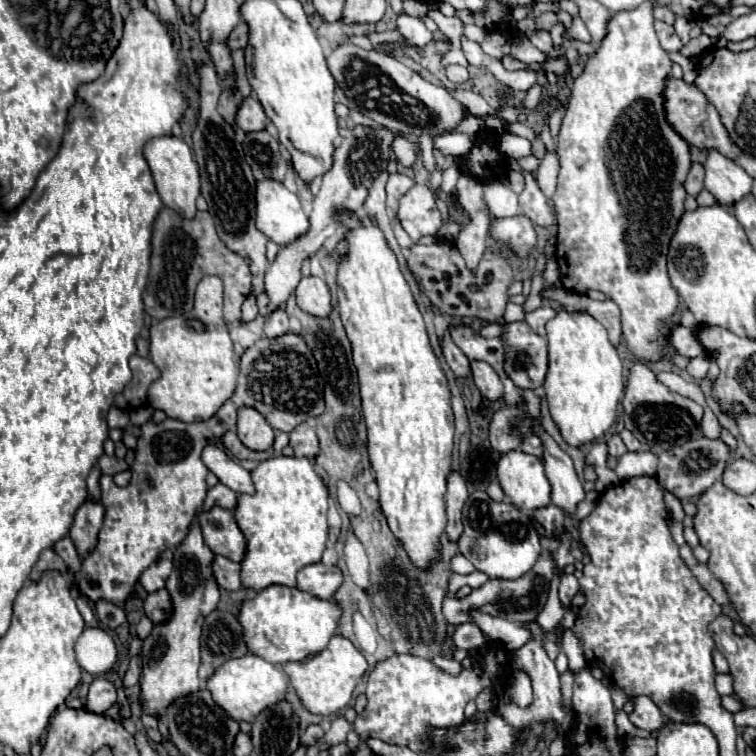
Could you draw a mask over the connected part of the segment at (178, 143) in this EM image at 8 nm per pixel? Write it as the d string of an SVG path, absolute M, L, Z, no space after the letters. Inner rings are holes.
M163 135L163 137L153 137L145 143L143 147L143 155L149 163L151 175L155 179L155 187L159 197L163 197L163 205L171 207L173 211L177 211L179 215L193 219L195 217L195 199L199 197L199 167L193 159L191 147L175 137L175 135Z

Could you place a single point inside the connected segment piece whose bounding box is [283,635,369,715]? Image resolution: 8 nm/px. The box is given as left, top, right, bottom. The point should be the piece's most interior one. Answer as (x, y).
(324, 682)

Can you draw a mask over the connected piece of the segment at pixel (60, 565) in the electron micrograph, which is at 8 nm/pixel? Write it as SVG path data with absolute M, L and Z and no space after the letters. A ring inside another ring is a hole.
M45 549L45 551L39 555L39 561L37 561L37 565L33 567L33 571L31 571L31 579L37 581L45 571L61 571L63 575L67 573L67 567L65 567L63 559L61 559L53 549Z

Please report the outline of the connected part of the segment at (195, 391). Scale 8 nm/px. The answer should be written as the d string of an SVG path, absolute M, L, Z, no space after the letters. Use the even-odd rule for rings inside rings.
M205 277L199 281L194 296L191 321L182 314L168 317L151 325L151 361L161 369L161 377L149 387L149 403L161 409L171 419L185 423L205 421L217 413L217 409L233 395L237 385L237 365L233 361L233 341L221 315L223 307L223 283L217 277Z

